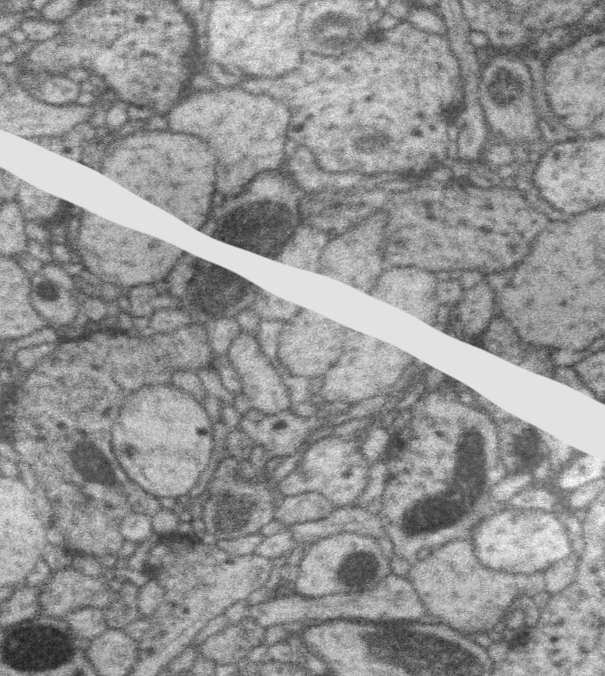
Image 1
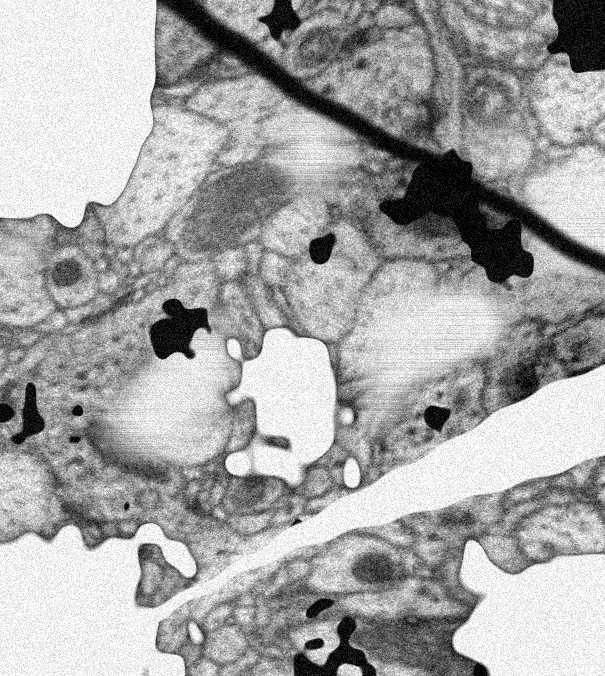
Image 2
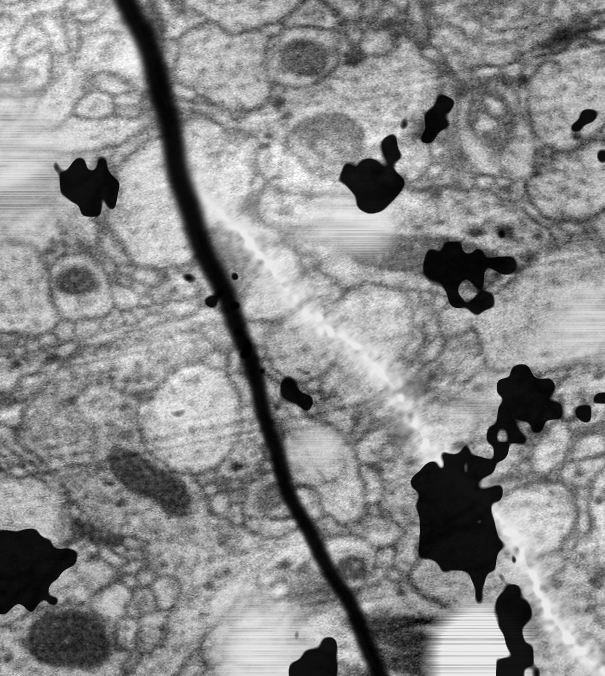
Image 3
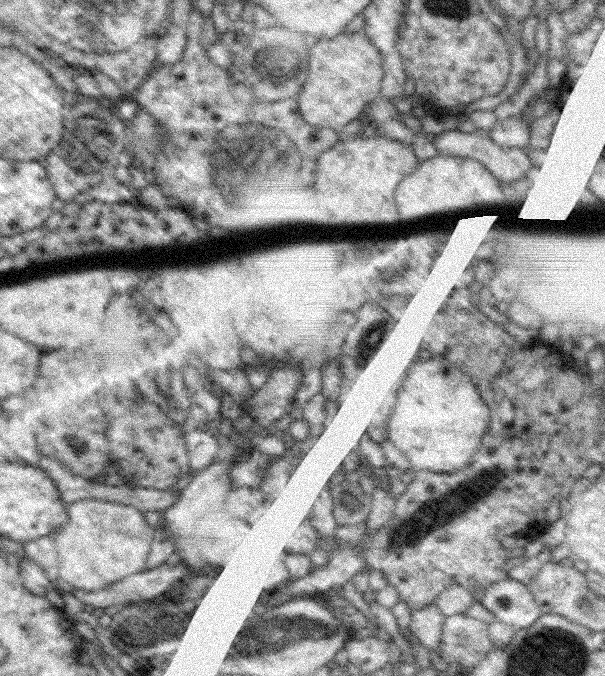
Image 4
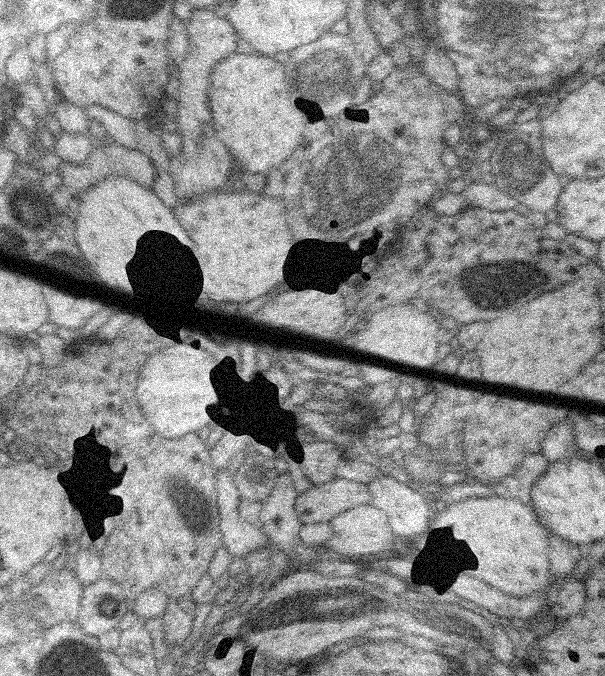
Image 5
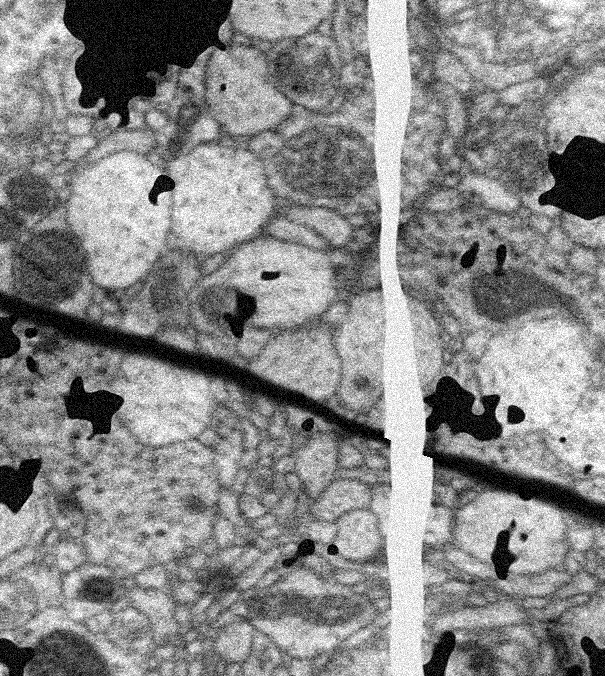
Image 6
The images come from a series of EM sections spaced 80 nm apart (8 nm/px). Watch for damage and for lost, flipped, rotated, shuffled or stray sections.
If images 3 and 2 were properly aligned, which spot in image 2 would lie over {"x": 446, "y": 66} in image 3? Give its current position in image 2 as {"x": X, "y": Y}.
{"x": 447, "y": 49}

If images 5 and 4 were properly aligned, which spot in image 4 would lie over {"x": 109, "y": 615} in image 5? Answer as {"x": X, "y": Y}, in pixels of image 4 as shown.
{"x": 503, "y": 612}

